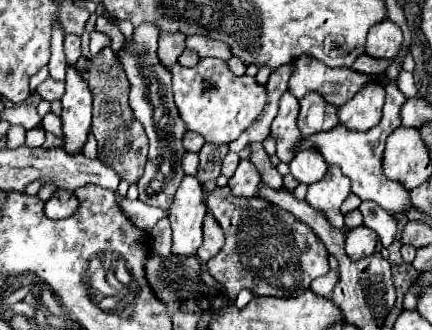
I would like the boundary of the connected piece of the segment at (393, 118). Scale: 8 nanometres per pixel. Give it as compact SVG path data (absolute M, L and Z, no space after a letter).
M394 58L392 64L386 70L386 112L380 120L380 124L376 124L370 132L346 132L346 128L338 126L332 128L330 132L320 132L318 136L310 136L302 142L300 150L314 146L328 164L338 164L342 168L342 172L350 178L352 182L352 192L362 198L362 200L372 200L378 206L382 206L388 214L406 214L412 208L412 200L410 200L410 190L404 188L400 182L386 178L386 174L382 172L382 158L384 158L384 142L386 138L402 124L400 120L400 108L406 102L406 96L398 90L396 86L396 76L402 70L402 62L400 58Z

